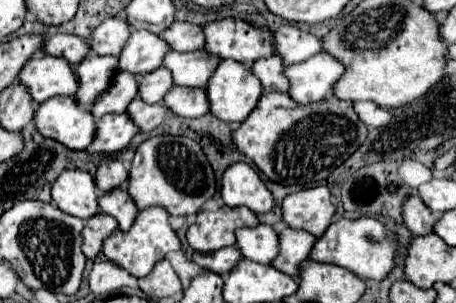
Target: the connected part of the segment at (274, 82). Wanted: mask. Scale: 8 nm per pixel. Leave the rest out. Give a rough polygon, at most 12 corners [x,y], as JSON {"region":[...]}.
{"region":[[281,56],[257,60],[251,70],[265,90],[289,92]]}

